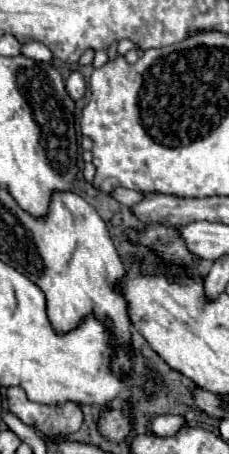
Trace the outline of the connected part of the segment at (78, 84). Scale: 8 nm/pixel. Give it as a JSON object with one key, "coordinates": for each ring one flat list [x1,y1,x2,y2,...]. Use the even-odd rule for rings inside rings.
{"coordinates":[[78,71,70,73,70,77,66,79,66,91,74,101,78,101,86,93,86,81]]}

